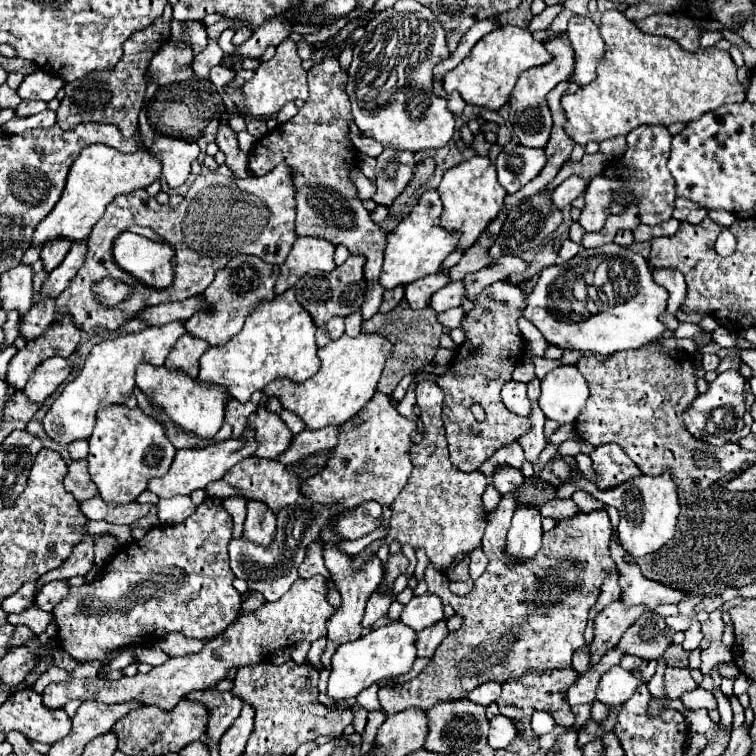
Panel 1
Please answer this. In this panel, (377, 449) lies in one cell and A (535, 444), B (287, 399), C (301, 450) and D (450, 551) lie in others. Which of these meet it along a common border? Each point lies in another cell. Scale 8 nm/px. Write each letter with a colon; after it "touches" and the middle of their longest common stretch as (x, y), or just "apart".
A: apart
B: touches (359, 411)
C: touches (338, 437)
D: touches (410, 474)

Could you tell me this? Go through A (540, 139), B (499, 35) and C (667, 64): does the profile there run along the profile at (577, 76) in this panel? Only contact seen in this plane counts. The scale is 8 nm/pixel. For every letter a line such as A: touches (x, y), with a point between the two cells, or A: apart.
A: touches (573, 52)
B: apart
C: touches (599, 61)

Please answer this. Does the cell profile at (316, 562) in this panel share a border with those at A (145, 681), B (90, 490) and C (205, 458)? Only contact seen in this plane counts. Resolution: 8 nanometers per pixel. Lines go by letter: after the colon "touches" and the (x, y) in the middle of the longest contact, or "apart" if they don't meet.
A: touches (316, 574)
B: apart
C: apart

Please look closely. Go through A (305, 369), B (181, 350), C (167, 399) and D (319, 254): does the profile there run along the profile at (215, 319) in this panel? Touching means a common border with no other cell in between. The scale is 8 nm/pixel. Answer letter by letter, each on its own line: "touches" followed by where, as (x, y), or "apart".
A: touches (244, 322)
B: touches (198, 337)
C: apart
D: touches (276, 280)

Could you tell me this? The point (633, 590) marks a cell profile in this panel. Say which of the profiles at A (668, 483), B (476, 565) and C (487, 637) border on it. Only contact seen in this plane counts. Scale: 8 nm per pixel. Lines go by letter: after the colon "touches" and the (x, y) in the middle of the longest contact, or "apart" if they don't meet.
A: touches (622, 544)
B: apart
C: touches (609, 552)

